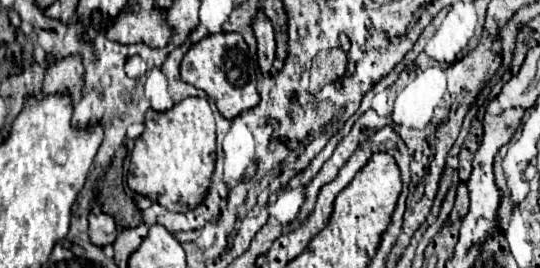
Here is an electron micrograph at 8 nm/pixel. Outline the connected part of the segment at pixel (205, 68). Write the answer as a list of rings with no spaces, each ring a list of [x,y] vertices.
[[[237,32],[209,34],[197,44],[191,44],[181,60],[181,80],[205,90],[207,96],[215,100],[217,110],[229,120],[239,116],[243,110],[255,108],[261,100],[257,92],[255,60],[249,54],[249,46]]]

